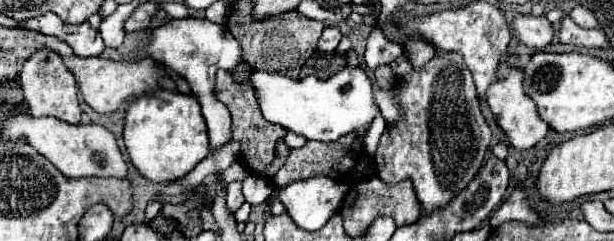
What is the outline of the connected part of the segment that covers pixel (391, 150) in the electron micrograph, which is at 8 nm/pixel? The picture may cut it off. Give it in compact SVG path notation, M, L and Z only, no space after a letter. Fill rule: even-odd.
M439 54L421 72L407 74L405 80L407 90L399 98L405 120L383 132L373 166L385 182L411 178L423 212L429 214L449 202L477 174L491 144L491 128L481 114L471 72L459 54Z

